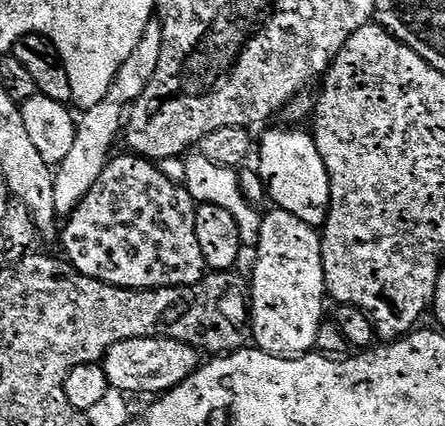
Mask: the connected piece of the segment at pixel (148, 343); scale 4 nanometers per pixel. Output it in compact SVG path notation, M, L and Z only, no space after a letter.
M166 337L121 340L107 348L101 366L107 375L108 388L116 392L128 391L131 395L155 397L173 390L177 384L184 383L193 372L198 371L201 355L187 343Z

